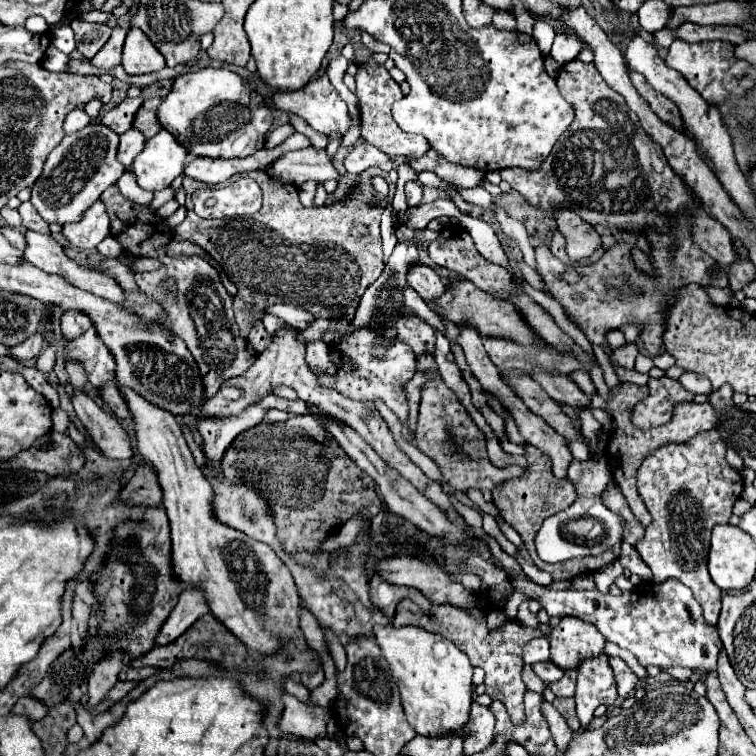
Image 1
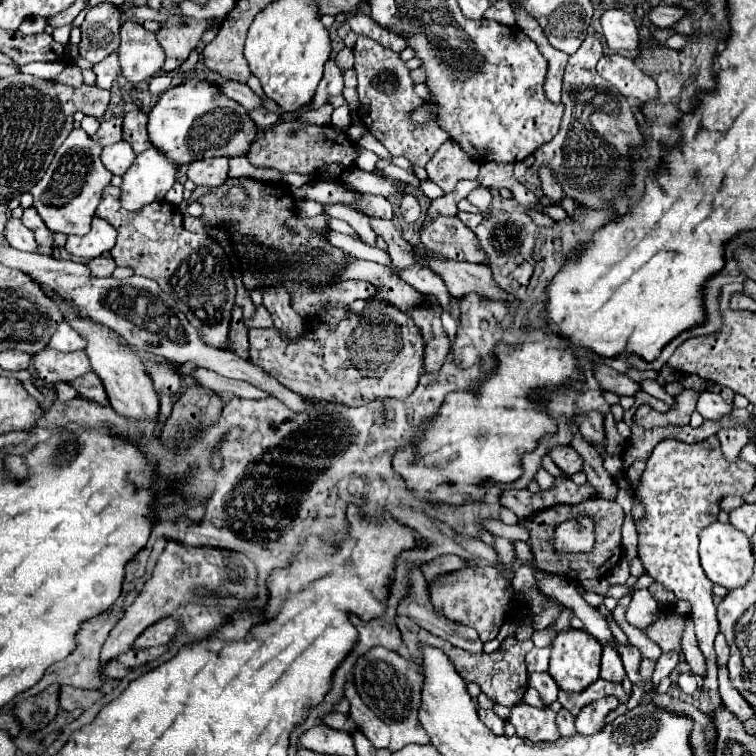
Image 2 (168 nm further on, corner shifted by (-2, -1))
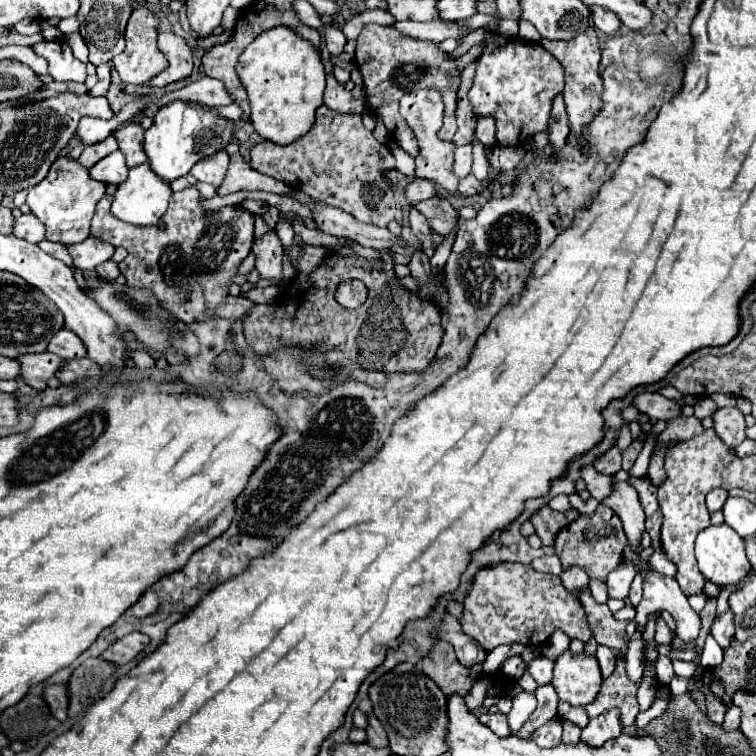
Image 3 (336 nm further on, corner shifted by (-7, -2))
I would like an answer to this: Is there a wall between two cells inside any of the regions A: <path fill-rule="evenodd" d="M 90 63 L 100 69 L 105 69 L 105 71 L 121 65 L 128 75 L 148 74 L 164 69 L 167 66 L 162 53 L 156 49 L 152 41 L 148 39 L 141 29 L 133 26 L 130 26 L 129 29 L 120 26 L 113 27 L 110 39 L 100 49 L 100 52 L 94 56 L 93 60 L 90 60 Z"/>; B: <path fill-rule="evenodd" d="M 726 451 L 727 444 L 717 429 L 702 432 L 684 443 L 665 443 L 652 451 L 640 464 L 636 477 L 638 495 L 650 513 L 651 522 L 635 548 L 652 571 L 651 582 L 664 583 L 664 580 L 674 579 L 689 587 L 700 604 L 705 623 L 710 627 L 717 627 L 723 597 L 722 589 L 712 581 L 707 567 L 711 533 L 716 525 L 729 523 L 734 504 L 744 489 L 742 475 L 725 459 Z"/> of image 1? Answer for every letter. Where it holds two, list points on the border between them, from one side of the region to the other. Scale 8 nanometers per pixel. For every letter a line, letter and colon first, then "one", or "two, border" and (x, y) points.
A: two, border (127, 29), (120, 55), (121, 64)
B: one

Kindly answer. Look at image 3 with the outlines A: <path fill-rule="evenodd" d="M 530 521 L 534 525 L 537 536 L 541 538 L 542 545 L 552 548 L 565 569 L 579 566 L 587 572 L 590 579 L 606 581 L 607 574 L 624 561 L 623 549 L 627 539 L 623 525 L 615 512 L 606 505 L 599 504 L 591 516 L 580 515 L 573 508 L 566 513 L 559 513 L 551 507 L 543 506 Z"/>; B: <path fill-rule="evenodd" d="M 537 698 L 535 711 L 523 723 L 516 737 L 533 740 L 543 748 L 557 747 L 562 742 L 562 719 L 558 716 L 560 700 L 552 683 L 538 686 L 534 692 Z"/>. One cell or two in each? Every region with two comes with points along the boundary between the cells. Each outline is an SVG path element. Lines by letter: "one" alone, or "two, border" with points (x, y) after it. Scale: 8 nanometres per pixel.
A: two, border (580, 515), (556, 535), (552, 547)
B: two, border (558, 716), (553, 716), (545, 724), (542, 724), (530, 736), (531, 739)

